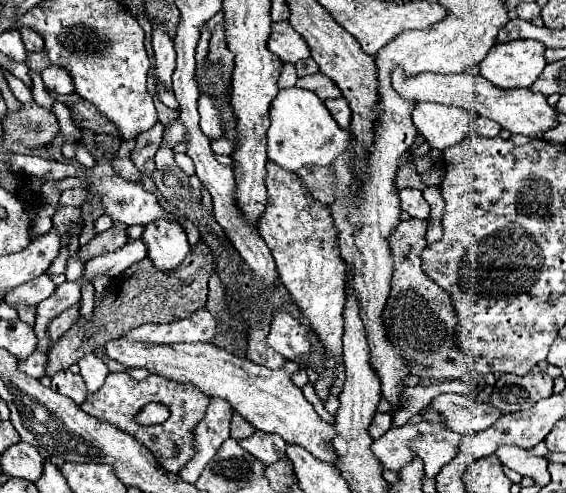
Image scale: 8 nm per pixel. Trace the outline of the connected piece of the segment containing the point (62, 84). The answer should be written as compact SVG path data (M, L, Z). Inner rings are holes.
M49 66L41 72L41 78L43 78L43 84L49 92L55 92L59 96L67 96L73 92L73 82L71 82L71 76L67 74L67 70L59 68L59 66Z

